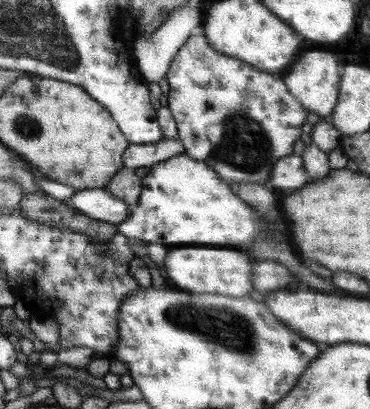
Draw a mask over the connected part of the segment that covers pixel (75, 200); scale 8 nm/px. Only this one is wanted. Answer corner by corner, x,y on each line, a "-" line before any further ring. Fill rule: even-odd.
103,188
76,191
64,203
91,219
109,224
120,224
129,217
128,205

